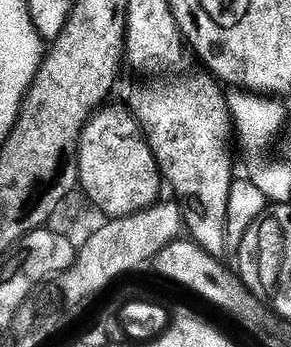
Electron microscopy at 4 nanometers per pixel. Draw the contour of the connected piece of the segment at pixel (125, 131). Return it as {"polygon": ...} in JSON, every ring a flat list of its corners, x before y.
{"polygon":[[112,106,97,111,79,132,78,187,81,192,84,190,88,194,92,202,89,204,95,205,105,216,117,217,132,215,155,204,161,198,162,176,135,116,127,106]]}

